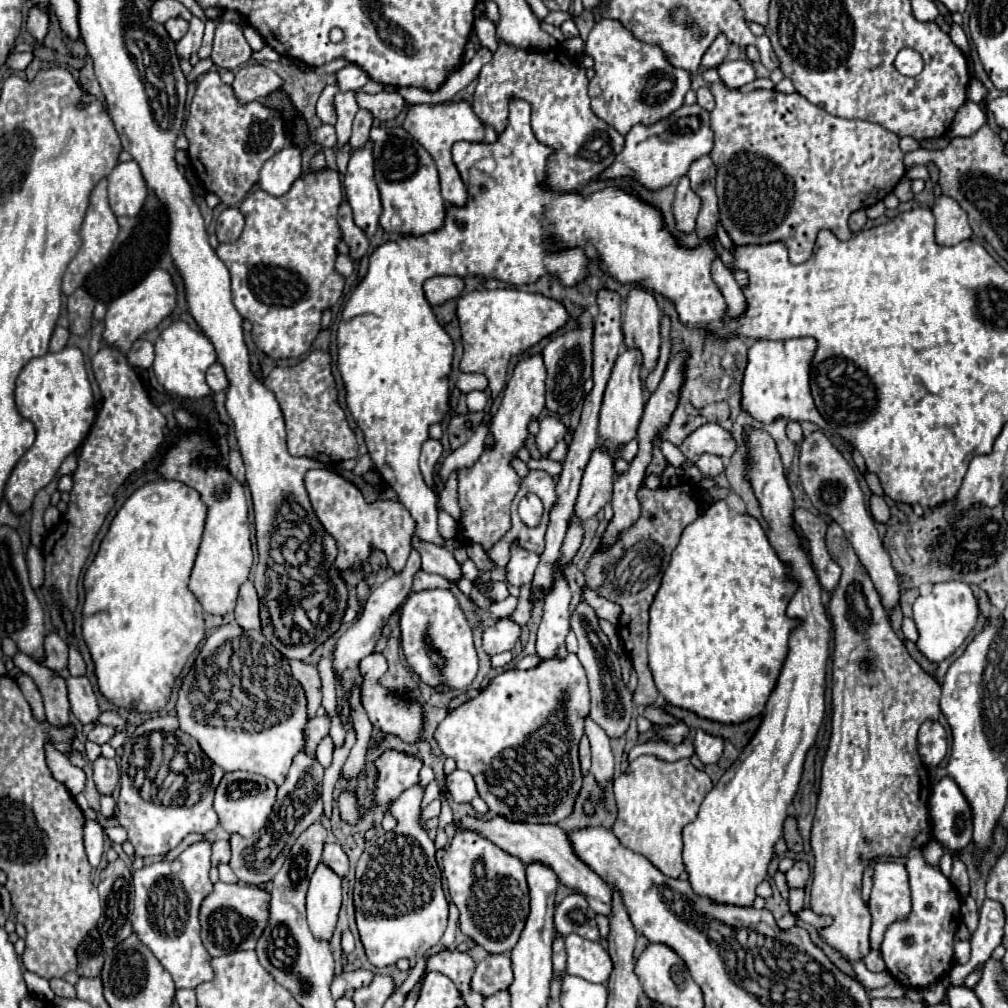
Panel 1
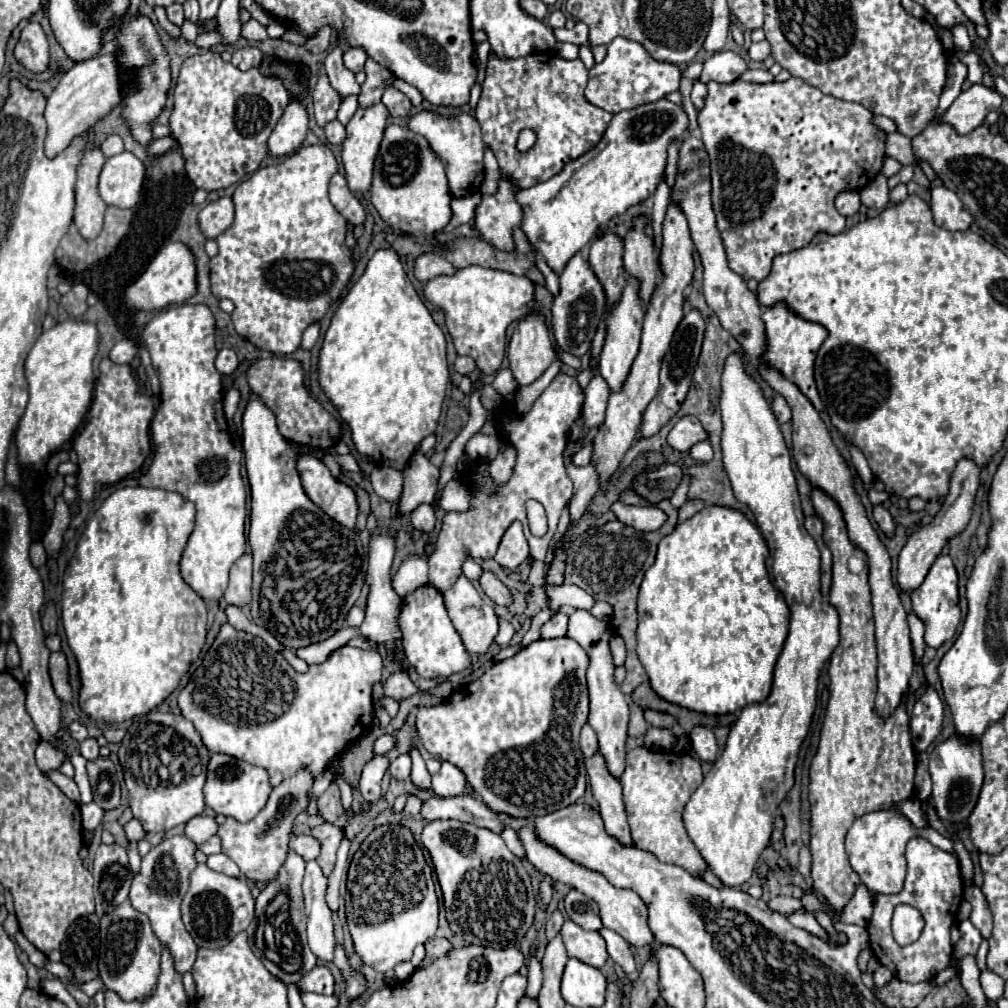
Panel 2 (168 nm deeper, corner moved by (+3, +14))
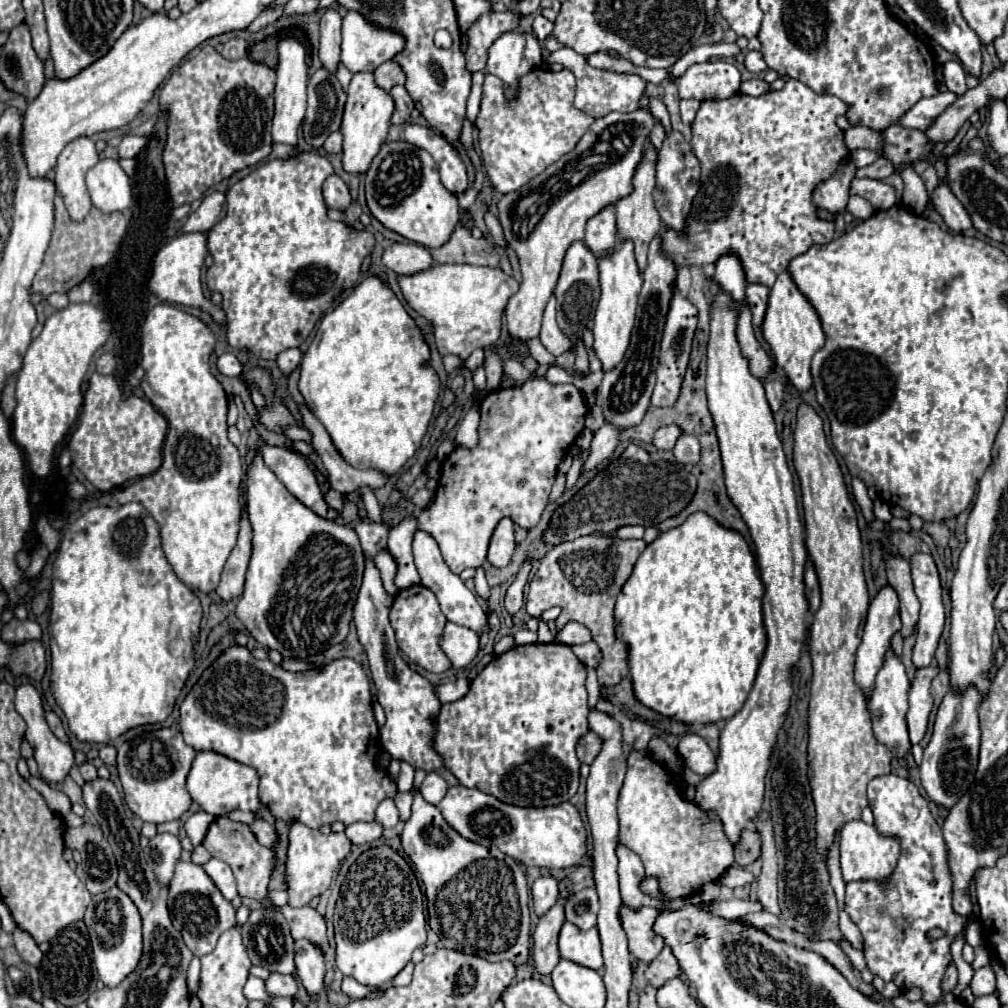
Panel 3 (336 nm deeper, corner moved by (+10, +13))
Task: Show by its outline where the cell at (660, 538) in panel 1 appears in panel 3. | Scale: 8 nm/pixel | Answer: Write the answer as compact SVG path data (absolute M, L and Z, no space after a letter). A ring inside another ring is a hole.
M591 534L573 542L563 542L545 554L525 598L529 616L539 616L543 610L559 606L561 614L555 620L557 630L561 630L565 622L581 622L585 628L589 628L593 642L601 650L601 662L597 666L597 678L601 686L619 684L621 678L629 674L627 646L615 636L613 608L619 590L631 576L633 566L645 546L647 544L643 540L619 540L603 534Z

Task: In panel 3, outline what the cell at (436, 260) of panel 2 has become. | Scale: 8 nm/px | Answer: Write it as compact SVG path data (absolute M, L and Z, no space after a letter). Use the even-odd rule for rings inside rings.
M411 242L411 244L391 244L383 252L381 262L389 270L403 276L403 274L415 274L427 270L433 264L433 258L425 246Z

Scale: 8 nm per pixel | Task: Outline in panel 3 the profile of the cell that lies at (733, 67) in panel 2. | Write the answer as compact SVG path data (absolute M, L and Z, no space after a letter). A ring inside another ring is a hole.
M723 60L693 64L677 82L681 98L721 100L739 94L739 70Z

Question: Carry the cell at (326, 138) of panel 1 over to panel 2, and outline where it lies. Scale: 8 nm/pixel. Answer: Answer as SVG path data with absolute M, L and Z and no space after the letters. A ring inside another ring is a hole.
M330 121L328 125L324 125L324 133L326 133L326 139L328 143L342 143L344 137L346 137L346 131L344 127L340 125L340 121Z

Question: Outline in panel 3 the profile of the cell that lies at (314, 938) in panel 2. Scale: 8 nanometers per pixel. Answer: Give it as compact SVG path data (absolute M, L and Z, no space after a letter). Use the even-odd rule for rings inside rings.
M297 940L293 950L295 950L295 966L297 966L299 982L305 986L307 994L313 1000L319 1000L319 994L323 992L323 976L325 976L323 954L317 952L317 948L309 940Z

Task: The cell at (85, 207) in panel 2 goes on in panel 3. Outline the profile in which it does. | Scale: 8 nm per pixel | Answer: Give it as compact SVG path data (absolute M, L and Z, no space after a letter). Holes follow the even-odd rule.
M87 136L75 138L65 146L55 166L55 186L63 196L69 216L79 222L91 210L91 198L85 186L85 174L99 162L95 142Z

